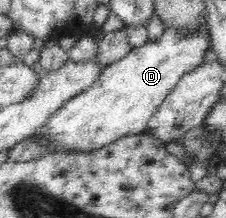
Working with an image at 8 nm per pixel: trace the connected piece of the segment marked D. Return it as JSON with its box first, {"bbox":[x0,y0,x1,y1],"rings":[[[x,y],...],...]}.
{"bbox":[36,23,210,151],"rings":[[[207,23],[201,24],[203,27],[199,25],[197,31],[179,31],[167,27],[155,41],[132,48],[123,59],[105,67],[91,87],[62,103],[36,131],[43,141],[50,143],[48,151],[95,151],[116,139],[121,139],[124,135],[137,135],[148,129],[152,115],[183,75],[204,62],[204,53],[210,49],[210,38]]]}

